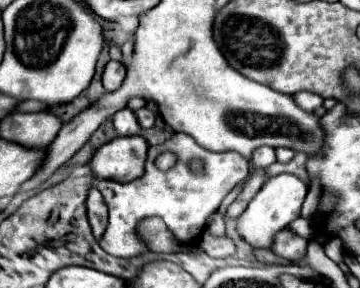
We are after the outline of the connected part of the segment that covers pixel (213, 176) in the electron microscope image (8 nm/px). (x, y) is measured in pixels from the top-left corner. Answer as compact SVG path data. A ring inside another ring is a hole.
M174 133L168 141L162 145L150 147L148 149L148 159L146 159L146 169L140 179L134 179L130 183L118 183L118 181L108 181L108 179L96 179L94 187L102 193L104 203L108 205L110 211L110 223L100 239L100 247L108 251L114 257L136 257L140 253L146 253L148 249L144 243L136 237L134 229L136 223L144 217L158 215L164 219L168 229L182 241L196 245L200 235L204 231L206 217L214 213L222 199L238 185L244 177L248 175L248 161L242 155L236 155L234 151L228 153L214 153L204 147L200 147L190 135L186 133ZM162 151L172 151L178 157L178 163L168 169L160 171L154 167L154 159ZM190 159L202 159L204 161L204 173L192 173L188 169Z

